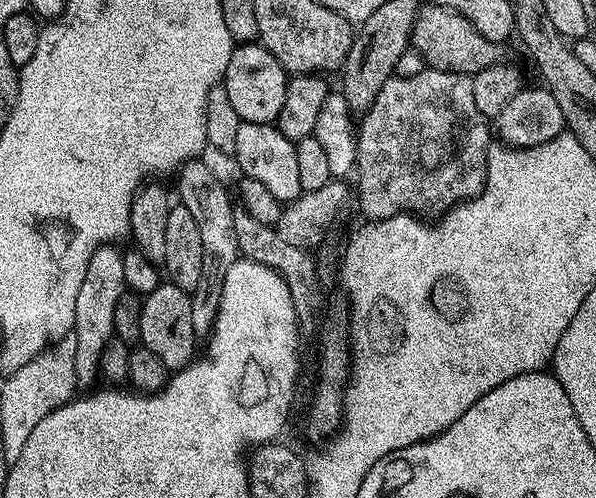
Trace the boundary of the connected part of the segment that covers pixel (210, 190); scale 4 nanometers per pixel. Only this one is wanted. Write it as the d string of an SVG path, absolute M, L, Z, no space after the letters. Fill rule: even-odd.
M204 160L185 162L175 178L175 197L178 199L179 205L185 206L190 211L190 217L193 218L198 232L202 235L202 278L198 280L198 288L191 291L192 311L190 317L194 320L196 335L204 336L211 331L216 319L220 303L220 286L224 282L226 268L230 268L230 264L234 264L236 259L241 257L238 236L234 236L234 218L232 216L234 203L228 196L227 188L220 183L219 176L204 163Z

